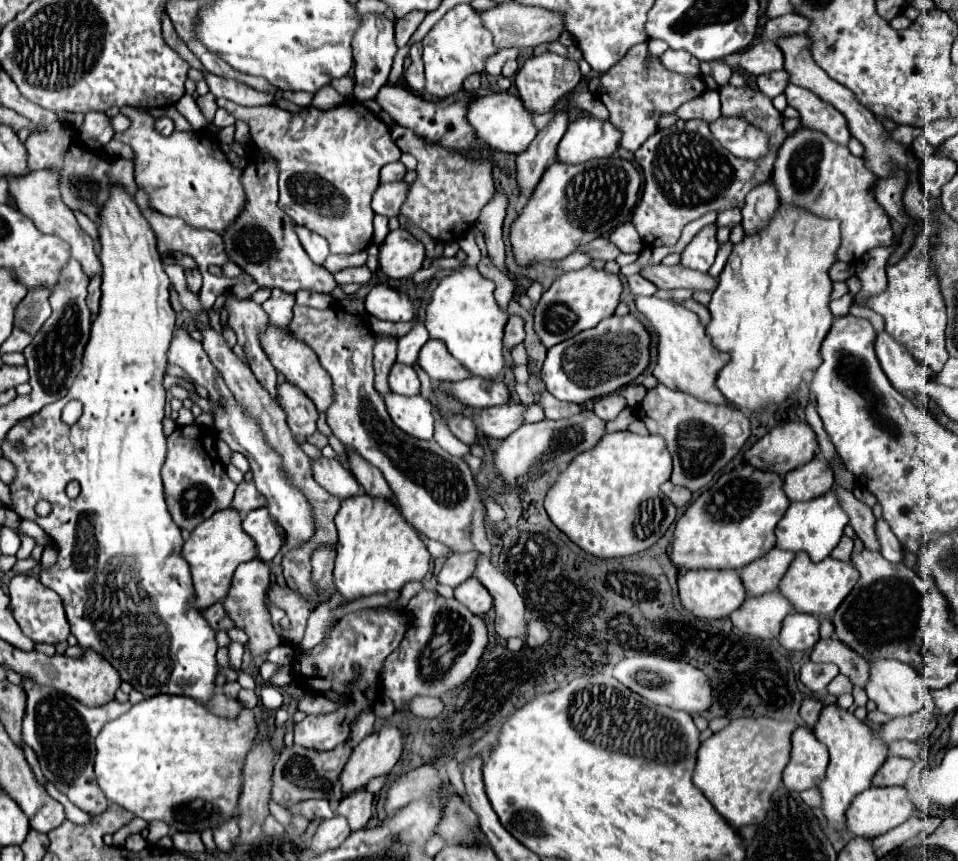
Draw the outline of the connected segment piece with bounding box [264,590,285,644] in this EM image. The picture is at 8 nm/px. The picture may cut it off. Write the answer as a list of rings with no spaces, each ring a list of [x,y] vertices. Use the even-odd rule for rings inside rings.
[[[266,590],[264,600],[265,600],[266,607],[271,614],[271,619],[272,619],[272,623],[275,628],[275,631],[277,632],[277,634],[280,637],[281,644],[284,644],[285,640],[284,640],[284,637],[281,635],[281,628],[279,625],[279,620],[281,620],[283,617],[285,617],[285,612],[282,611],[281,609],[277,608],[276,606],[274,606],[270,602],[269,597],[268,597],[268,590]]]

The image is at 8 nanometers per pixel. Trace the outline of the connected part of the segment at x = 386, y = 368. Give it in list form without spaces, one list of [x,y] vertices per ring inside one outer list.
[[[377,336],[373,354],[375,354],[375,390],[381,396],[387,396],[391,394],[391,388],[387,384],[387,372],[391,372],[397,358],[397,340],[391,336]]]

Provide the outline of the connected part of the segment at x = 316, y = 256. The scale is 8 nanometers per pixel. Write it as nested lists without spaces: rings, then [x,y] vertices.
[[[297,226],[295,228],[305,252],[309,254],[309,258],[315,262],[315,264],[323,264],[329,256],[329,246],[327,246],[327,240],[323,240],[323,236],[311,232],[309,228],[303,228],[303,226]]]

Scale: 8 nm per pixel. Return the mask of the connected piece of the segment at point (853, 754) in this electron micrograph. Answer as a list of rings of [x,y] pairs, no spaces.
[[[835,704],[823,708],[821,718],[815,724],[813,732],[817,740],[829,748],[829,756],[831,756],[827,772],[817,786],[823,798],[821,812],[827,820],[829,830],[833,830],[835,834],[841,834],[845,830],[847,808],[851,806],[857,794],[861,794],[865,788],[871,788],[871,780],[875,772],[879,772],[879,768],[885,764],[889,750],[881,744],[879,738],[875,738],[873,730],[865,722],[859,722],[849,710],[843,710]]]

